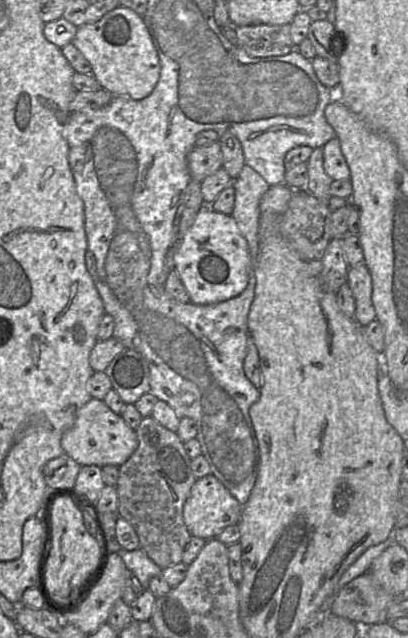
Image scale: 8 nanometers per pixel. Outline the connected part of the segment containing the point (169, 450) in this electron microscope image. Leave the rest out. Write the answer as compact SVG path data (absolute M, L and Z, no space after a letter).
M151 416L144 417L135 432L137 449L119 467L117 513L136 531L139 548L164 569L182 562L184 548L192 536L184 522L183 507L196 478L184 442L176 432L166 429Z

